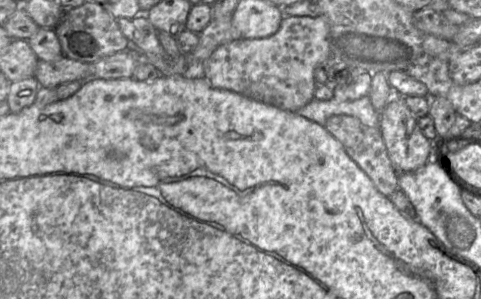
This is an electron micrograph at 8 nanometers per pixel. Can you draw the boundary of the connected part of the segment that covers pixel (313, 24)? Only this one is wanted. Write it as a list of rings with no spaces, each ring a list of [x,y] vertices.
[[[325,16],[284,17],[279,30],[269,37],[259,39],[235,39],[219,46],[211,56],[203,62],[204,78],[214,88],[236,92],[282,110],[297,112],[314,99],[314,91],[316,88],[314,78],[315,68],[331,58],[329,32],[330,26]]]

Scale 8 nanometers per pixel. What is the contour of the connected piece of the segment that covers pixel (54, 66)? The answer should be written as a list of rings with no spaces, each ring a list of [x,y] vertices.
[[[61,56],[51,61],[39,60],[34,78],[40,87],[57,88],[72,81],[86,81],[92,77],[92,63],[83,63]]]

